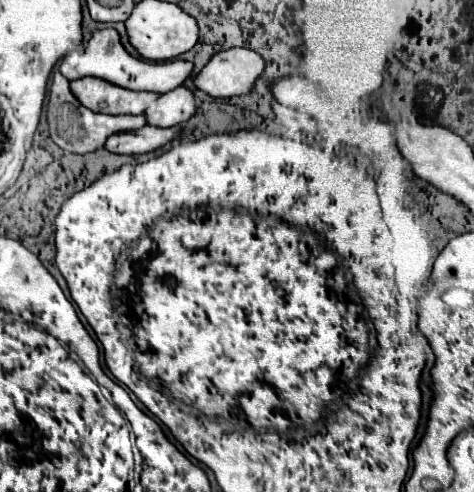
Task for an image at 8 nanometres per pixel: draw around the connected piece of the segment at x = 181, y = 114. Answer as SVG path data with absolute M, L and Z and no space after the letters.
M182 86L162 94L150 108L146 108L146 118L152 126L176 126L196 116L198 112L198 98L194 90Z

